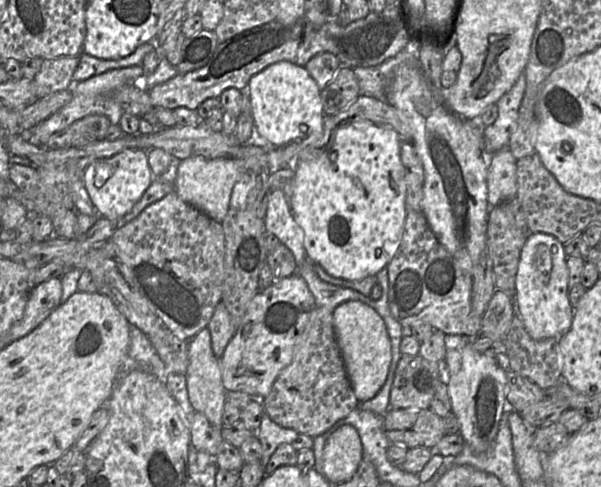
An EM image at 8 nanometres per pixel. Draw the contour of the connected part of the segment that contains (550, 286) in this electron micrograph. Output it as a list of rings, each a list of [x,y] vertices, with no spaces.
[[[546,233],[530,234],[521,250],[515,279],[516,301],[525,329],[535,340],[559,339],[571,327],[576,307],[572,307],[568,296],[569,271],[566,258],[565,246],[556,237]]]

